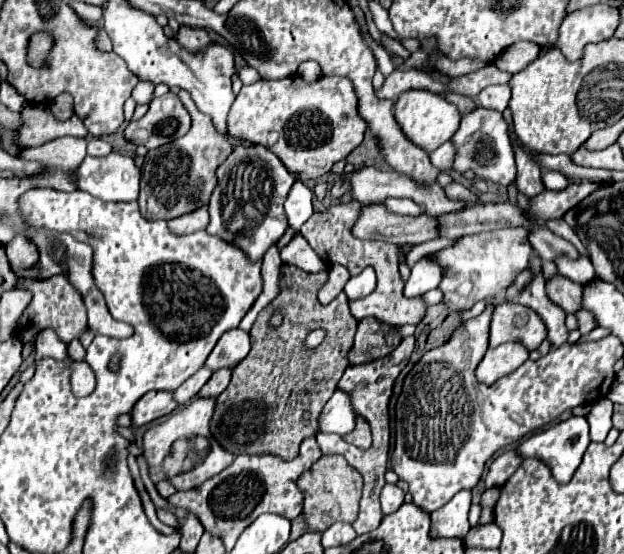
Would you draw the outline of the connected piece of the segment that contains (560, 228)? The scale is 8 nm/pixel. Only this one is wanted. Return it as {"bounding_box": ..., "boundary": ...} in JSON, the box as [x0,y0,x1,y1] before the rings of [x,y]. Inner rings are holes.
{"bounding_box":[547,218,590,258],"boundary":[[[562,218],[554,221],[549,220],[547,222],[547,227],[550,228],[550,230],[555,234],[571,242],[580,254],[584,254],[590,258],[590,254],[588,254],[585,246],[582,244],[582,242],[580,242],[580,239],[578,236],[576,236],[574,230],[572,230],[572,228],[570,228],[570,226],[568,226],[568,224],[562,220]]]}

